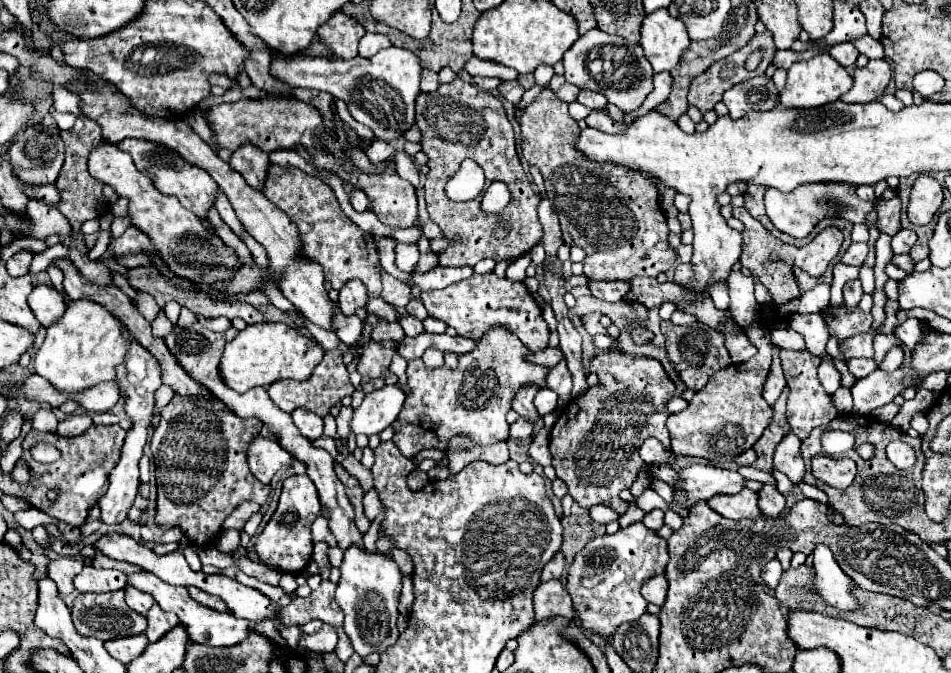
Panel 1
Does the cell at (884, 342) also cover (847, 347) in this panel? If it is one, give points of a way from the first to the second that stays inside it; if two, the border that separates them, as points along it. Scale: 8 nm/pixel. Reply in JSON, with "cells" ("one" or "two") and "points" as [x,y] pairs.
{"cells":"two","points":[[873,359],[875,354],[873,343],[879,331]]}

